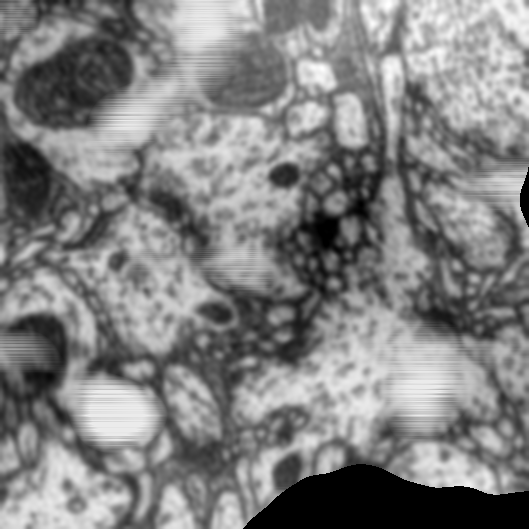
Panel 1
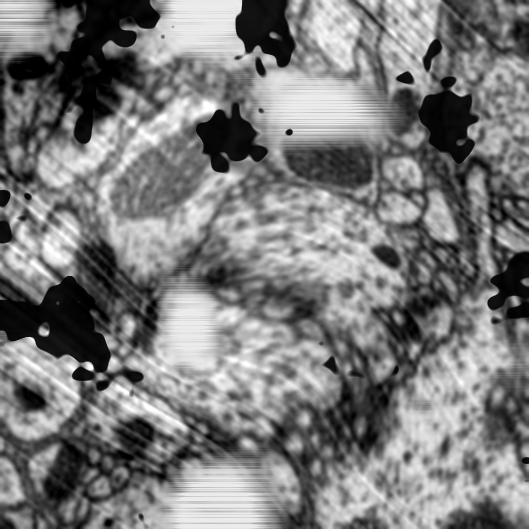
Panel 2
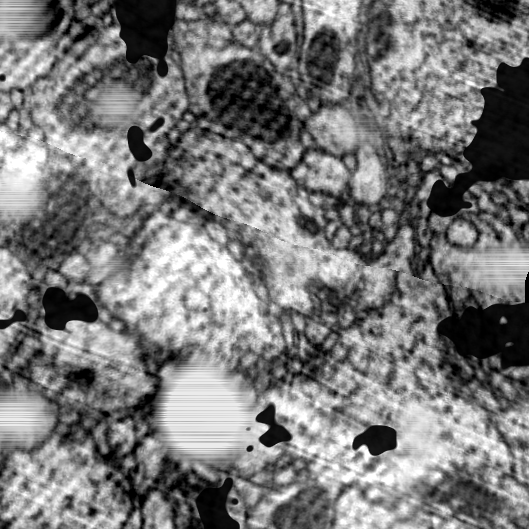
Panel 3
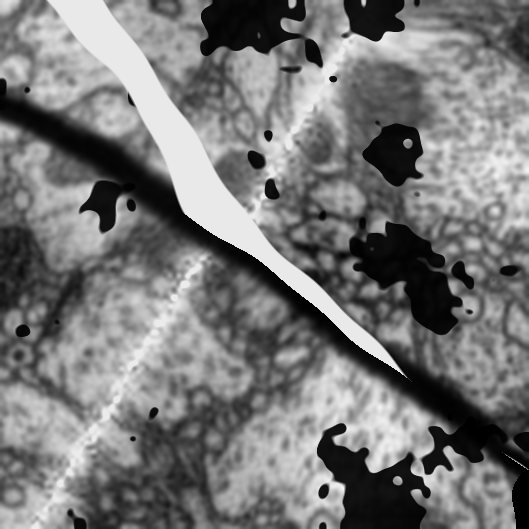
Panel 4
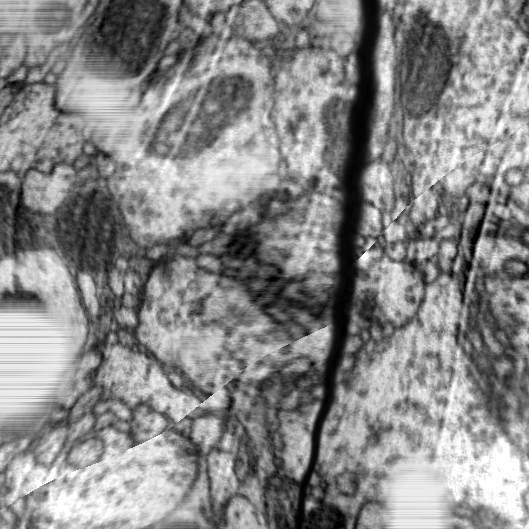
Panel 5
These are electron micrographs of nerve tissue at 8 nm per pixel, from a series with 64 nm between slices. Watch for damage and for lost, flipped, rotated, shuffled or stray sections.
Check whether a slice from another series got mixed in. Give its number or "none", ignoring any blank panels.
none

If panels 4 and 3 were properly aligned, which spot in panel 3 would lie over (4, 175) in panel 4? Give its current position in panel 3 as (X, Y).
(22, 116)

